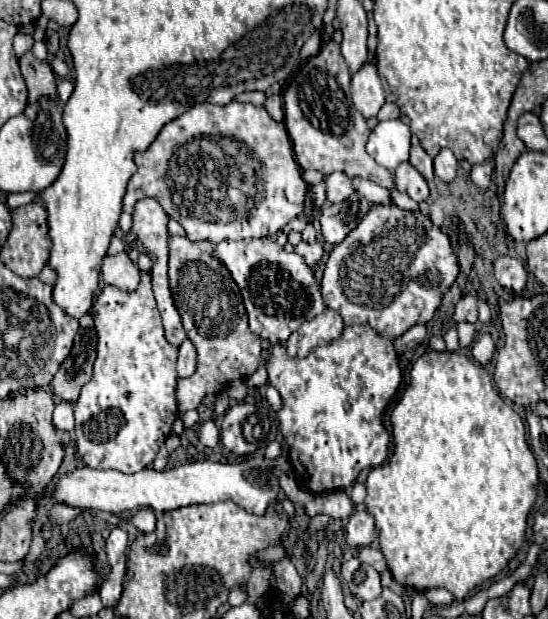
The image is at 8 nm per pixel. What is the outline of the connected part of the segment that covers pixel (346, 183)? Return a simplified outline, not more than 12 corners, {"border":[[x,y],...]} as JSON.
{"border":[[346,173],[326,177],[326,197],[330,203],[346,201],[352,179]]}

